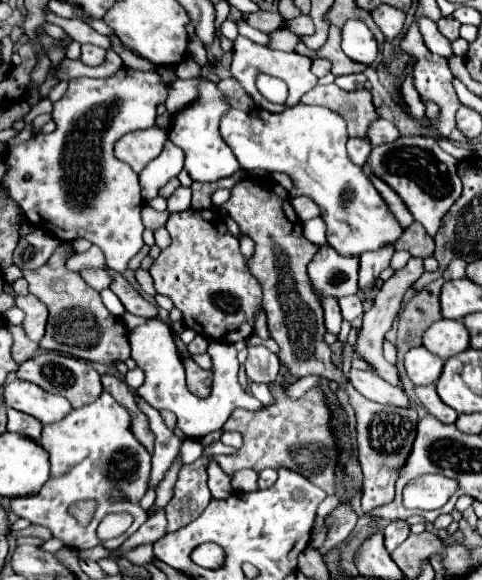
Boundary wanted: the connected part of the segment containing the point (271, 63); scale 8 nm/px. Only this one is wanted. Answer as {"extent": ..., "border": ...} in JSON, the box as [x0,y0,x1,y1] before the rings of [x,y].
{"extent":[231,38,317,114],"border":[[[237,38],[237,40],[235,40],[235,48],[233,48],[233,64],[231,64],[231,74],[233,74],[233,78],[243,86],[243,90],[253,98],[253,102],[255,102],[259,108],[263,108],[263,110],[267,110],[267,112],[275,112],[275,114],[283,112],[283,110],[285,110],[283,104],[279,106],[279,104],[273,104],[273,102],[265,100],[265,98],[259,94],[259,90],[255,88],[255,76],[257,76],[259,72],[277,76],[277,78],[281,78],[281,80],[289,86],[289,96],[287,96],[285,106],[295,106],[295,104],[299,104],[301,96],[307,94],[307,92],[309,92],[311,88],[315,88],[315,84],[317,84],[317,76],[311,72],[311,58],[301,56],[301,54],[293,56],[293,54],[287,54],[287,52],[284,51],[274,50],[267,46],[259,46],[259,44],[251,42],[249,38]]]}

